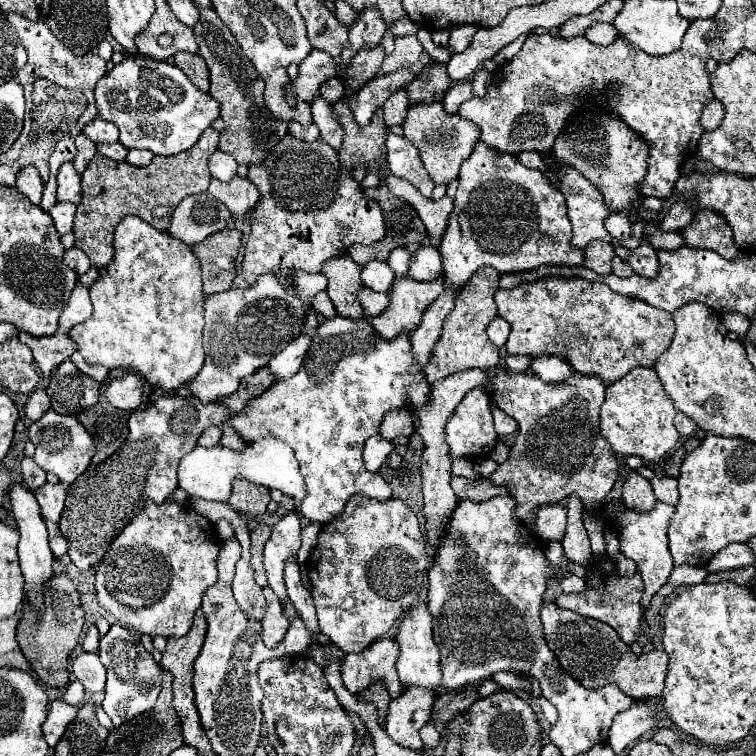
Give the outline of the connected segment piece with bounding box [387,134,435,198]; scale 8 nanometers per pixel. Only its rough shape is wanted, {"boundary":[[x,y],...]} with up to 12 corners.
{"boundary":[[387,134],[393,176],[431,198],[435,184],[419,150],[405,136]]}

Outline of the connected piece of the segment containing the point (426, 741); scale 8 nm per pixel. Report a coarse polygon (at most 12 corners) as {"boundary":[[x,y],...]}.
{"boundary":[[431,722],[419,730],[423,746],[435,748],[439,732]]}

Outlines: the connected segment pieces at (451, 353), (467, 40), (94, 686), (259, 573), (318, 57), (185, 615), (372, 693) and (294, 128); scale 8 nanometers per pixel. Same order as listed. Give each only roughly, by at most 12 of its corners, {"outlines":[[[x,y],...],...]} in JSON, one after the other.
{"outlines":[[[479,268],[455,298],[425,366],[429,384],[499,364],[485,330],[499,272]],[[471,24],[451,28],[449,48],[465,52],[477,28]],[[95,652],[75,656],[73,674],[87,692],[105,688],[105,666]],[[271,528],[251,530],[251,566],[259,586],[267,586],[263,546]],[[311,50],[299,64],[299,76],[283,94],[291,108],[295,98],[313,102],[319,86],[335,76],[325,52]],[[147,504],[95,566],[99,604],[185,636],[217,582],[217,532]],[[381,684],[361,692],[361,702],[377,708],[381,726],[389,708],[389,692]],[[289,122],[289,132],[301,140],[317,140],[319,128],[315,122],[301,126]]]}

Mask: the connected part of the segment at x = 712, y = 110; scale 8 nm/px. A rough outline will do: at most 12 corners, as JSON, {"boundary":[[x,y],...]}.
{"boundary":[[719,100],[709,102],[701,114],[701,126],[715,130],[725,112]]}

